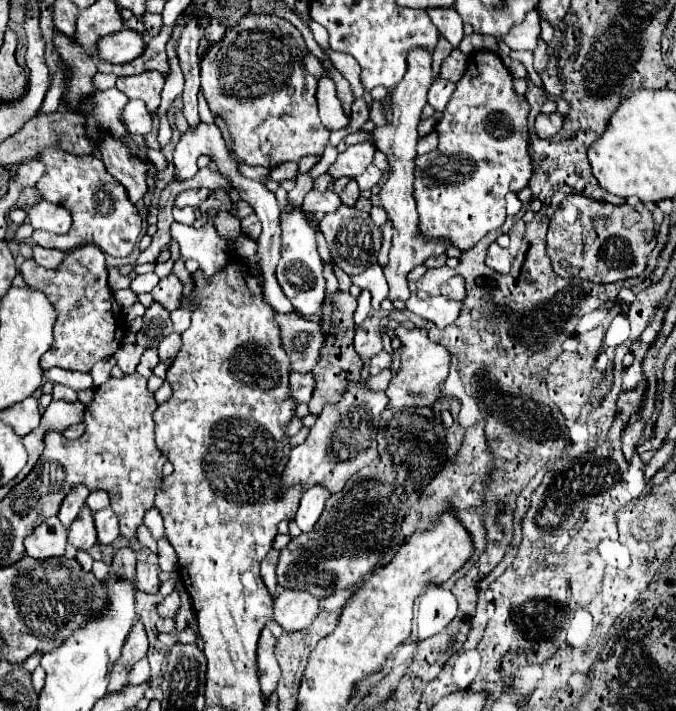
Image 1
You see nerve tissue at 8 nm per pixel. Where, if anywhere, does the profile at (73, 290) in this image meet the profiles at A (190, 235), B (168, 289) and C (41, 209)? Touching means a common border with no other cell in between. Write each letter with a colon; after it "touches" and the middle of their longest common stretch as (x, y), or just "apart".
A: apart
B: apart
C: apart

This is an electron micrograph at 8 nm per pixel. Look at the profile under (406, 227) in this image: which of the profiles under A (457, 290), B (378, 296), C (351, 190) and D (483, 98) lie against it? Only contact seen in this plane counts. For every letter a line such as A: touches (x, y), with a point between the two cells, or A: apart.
A: apart
B: touches (387, 282)
C: apart
D: touches (417, 213)

